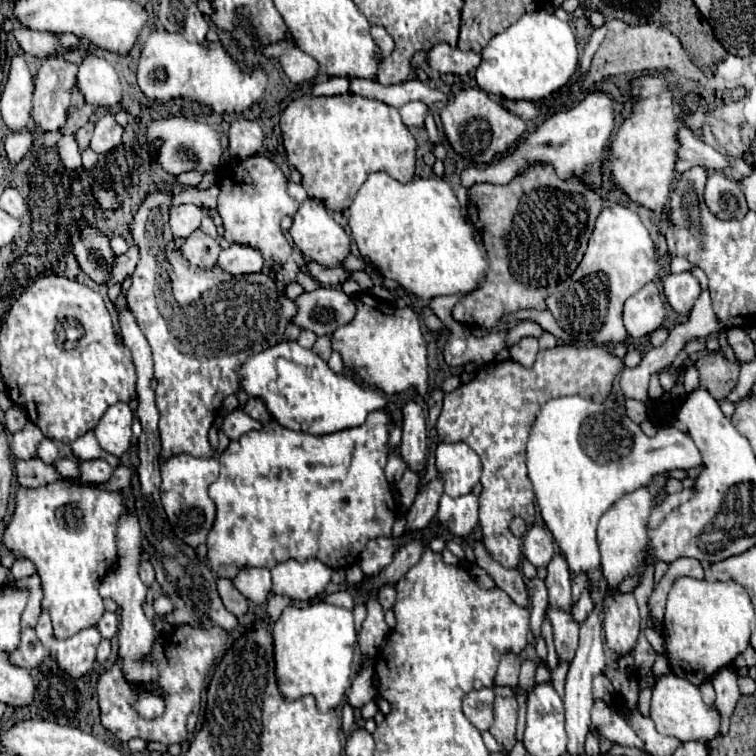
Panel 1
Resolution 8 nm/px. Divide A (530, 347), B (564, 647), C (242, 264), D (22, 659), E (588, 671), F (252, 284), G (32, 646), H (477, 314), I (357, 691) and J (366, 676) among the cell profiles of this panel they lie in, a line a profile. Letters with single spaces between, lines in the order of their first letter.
A
B
C
D G
E
F
H
I J

